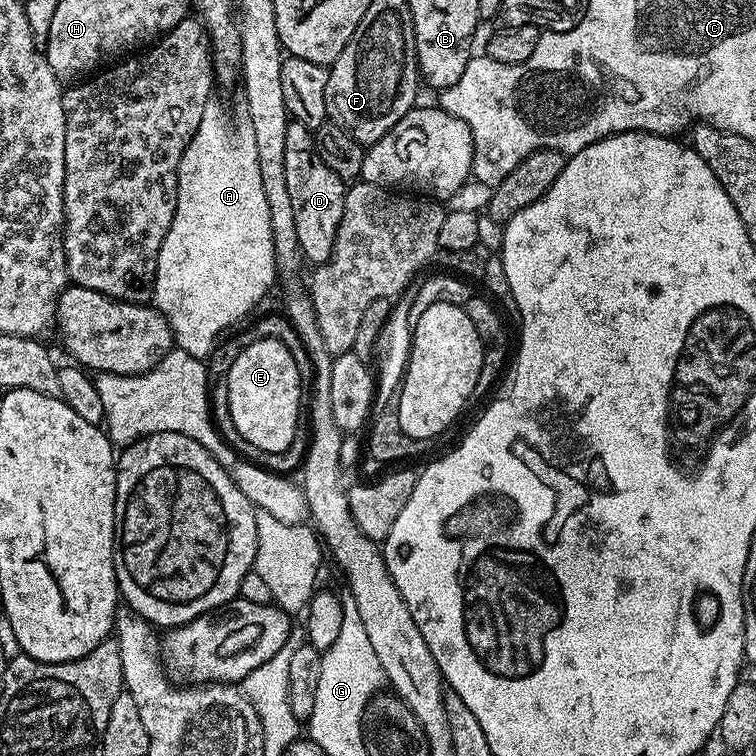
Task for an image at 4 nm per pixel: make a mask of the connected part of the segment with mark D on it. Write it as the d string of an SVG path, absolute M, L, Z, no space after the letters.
M289 123L286 130L286 190L290 190L290 206L294 210L294 226L298 233L301 257L309 265L325 264L342 222L346 182L332 175L330 166L322 162L313 129L304 124Z

